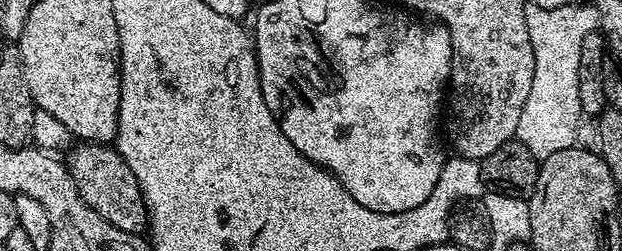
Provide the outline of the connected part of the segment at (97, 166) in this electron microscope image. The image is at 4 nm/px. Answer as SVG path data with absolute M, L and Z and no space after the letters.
M81 141L67 156L69 175L79 189L79 197L83 197L85 204L95 209L95 213L99 213L103 221L124 231L141 233L146 230L149 214L145 208L145 198L139 189L139 181L135 181L131 165L127 165L125 158L117 152L116 146Z

